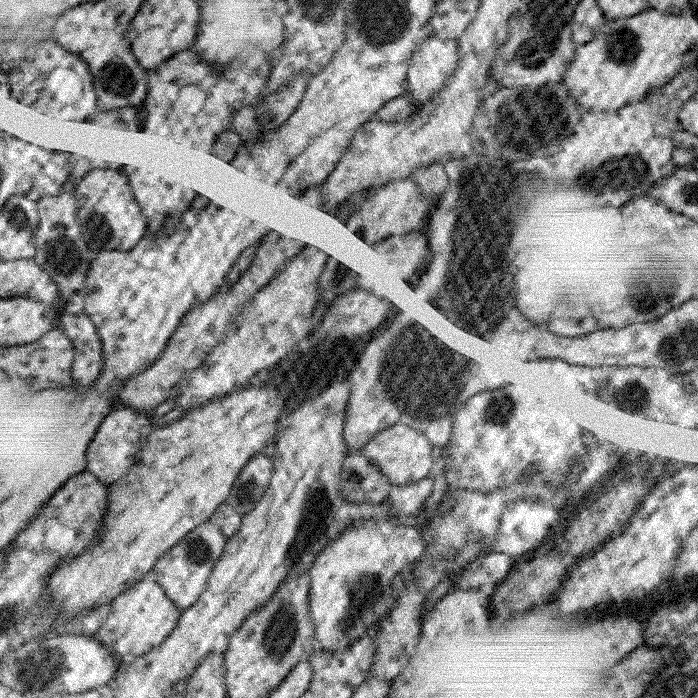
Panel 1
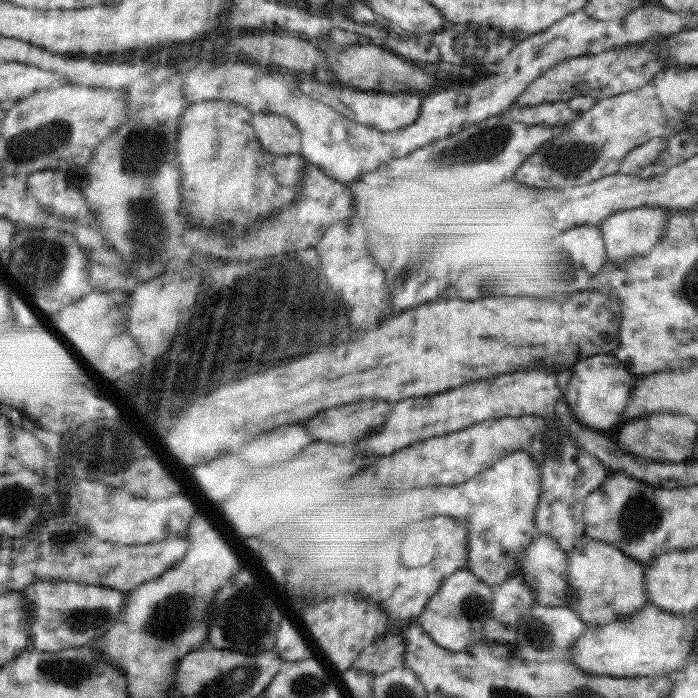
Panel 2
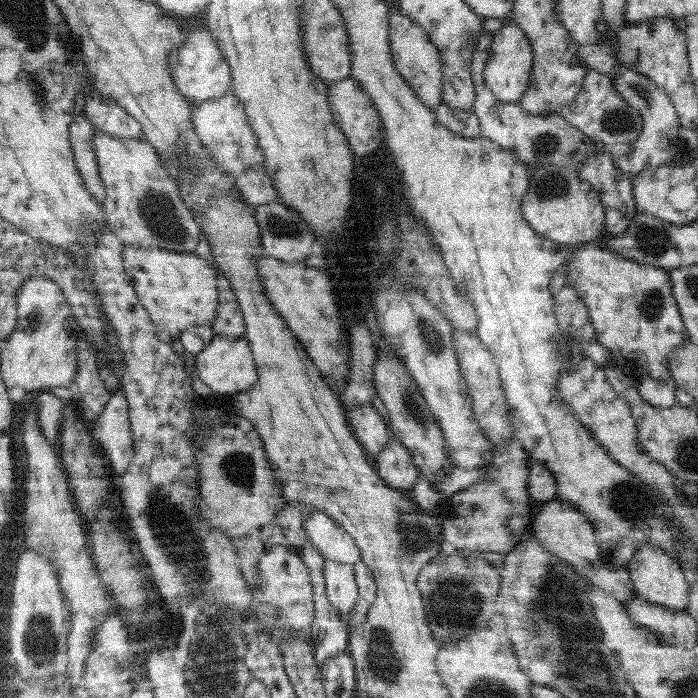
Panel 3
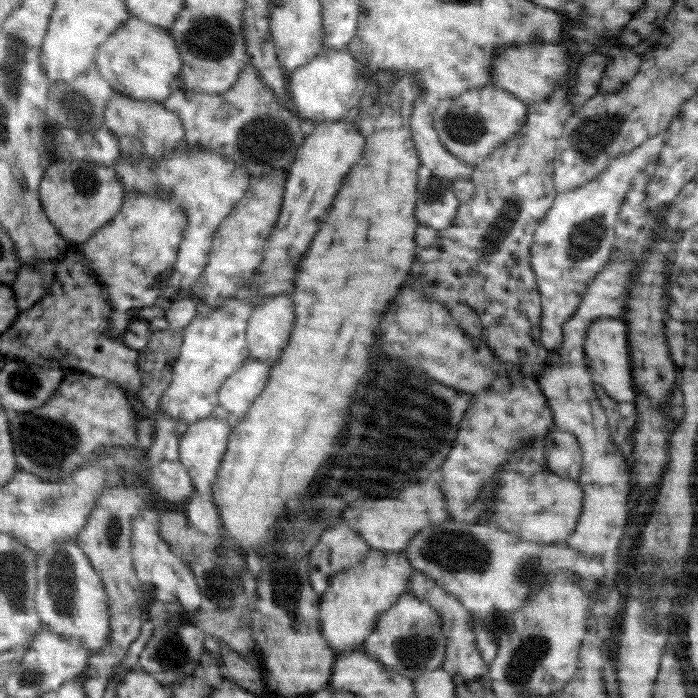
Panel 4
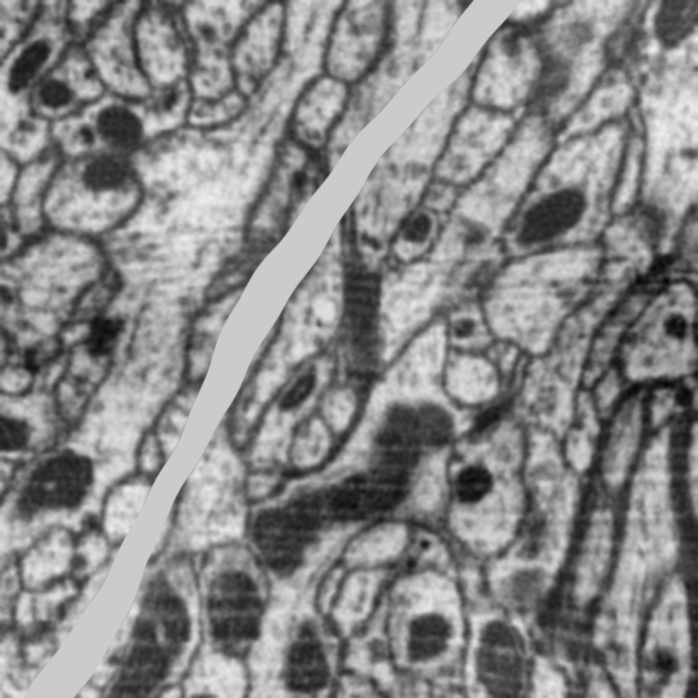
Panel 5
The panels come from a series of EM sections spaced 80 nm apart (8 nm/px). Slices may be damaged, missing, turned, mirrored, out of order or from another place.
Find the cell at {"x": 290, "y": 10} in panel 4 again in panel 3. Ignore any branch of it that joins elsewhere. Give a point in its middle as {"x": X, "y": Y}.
{"x": 420, "y": 62}

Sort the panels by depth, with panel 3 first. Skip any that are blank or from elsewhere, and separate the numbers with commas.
3, 5, 1, 2, 4

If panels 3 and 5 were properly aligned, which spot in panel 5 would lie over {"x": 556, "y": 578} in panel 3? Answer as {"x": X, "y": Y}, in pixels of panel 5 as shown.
{"x": 161, "y": 576}

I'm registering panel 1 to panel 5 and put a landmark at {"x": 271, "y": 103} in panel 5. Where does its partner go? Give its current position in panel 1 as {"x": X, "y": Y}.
{"x": 98, "y": 401}

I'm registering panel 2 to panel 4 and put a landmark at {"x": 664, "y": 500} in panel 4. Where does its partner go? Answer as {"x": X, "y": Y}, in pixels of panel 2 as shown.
{"x": 247, "y": 20}

